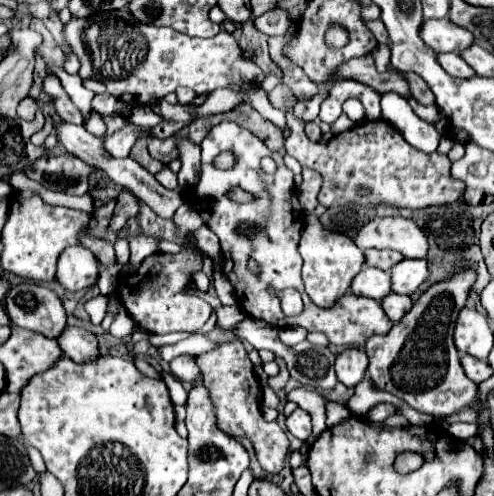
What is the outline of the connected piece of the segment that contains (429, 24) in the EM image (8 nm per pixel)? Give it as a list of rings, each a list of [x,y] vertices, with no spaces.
[[[448,17],[438,21],[424,21],[420,37],[436,53],[448,53],[448,51],[462,53],[474,43],[472,33],[462,27],[456,27]]]

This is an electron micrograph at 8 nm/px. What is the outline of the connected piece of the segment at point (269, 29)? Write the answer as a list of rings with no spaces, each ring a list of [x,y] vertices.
[[[274,7],[272,11],[268,11],[260,17],[254,17],[256,31],[260,31],[268,37],[270,35],[286,35],[292,25],[294,25],[294,19],[288,17],[288,11],[280,9],[280,7]]]

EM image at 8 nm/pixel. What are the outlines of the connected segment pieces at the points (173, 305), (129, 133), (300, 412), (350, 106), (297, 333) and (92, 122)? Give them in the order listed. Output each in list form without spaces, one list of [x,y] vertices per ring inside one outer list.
[[[184,249],[180,253],[156,253],[146,257],[140,267],[128,269],[126,275],[118,275],[116,295],[124,303],[134,325],[148,333],[172,333],[172,331],[200,331],[204,321],[208,321],[212,307],[190,295],[194,275],[202,271],[202,261],[208,255],[200,249]]]
[[[128,121],[128,125],[120,131],[116,131],[114,135],[110,135],[106,141],[104,141],[104,147],[106,151],[112,155],[112,157],[126,157],[132,149],[132,145],[136,143],[138,139],[138,131],[142,127],[136,127],[134,123]]]
[[[296,409],[290,417],[286,417],[286,429],[300,441],[308,441],[310,433],[312,433],[312,423],[310,423],[310,415],[304,409]]]
[[[348,99],[342,109],[344,109],[344,113],[346,113],[352,121],[356,121],[356,123],[364,119],[364,105],[362,105],[358,99]]]
[[[284,327],[284,329],[280,329],[280,339],[286,345],[296,345],[306,339],[306,331],[300,327]]]
[[[92,113],[92,117],[88,119],[88,123],[86,123],[86,129],[92,133],[92,135],[96,135],[96,137],[102,137],[104,135],[104,121],[98,117],[98,113]]]

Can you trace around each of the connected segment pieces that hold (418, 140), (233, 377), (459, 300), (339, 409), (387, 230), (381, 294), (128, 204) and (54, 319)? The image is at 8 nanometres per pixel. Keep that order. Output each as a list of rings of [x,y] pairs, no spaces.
[[[388,91],[382,95],[382,119],[392,123],[392,127],[396,127],[404,139],[424,151],[424,153],[434,153],[440,141],[438,131],[434,129],[432,123],[422,121],[410,107],[408,99],[402,95],[396,95],[394,91]]]
[[[226,343],[212,351],[206,351],[198,355],[196,365],[202,371],[202,385],[208,389],[214,411],[216,411],[216,423],[218,427],[236,439],[248,439],[256,451],[256,457],[264,471],[278,473],[282,471],[286,457],[290,453],[290,441],[286,437],[286,431],[278,423],[268,423],[262,417],[260,409],[260,387],[258,377],[254,375],[254,367],[248,359],[248,353],[242,343]]]
[[[460,269],[456,275],[424,291],[414,307],[402,317],[398,325],[390,329],[388,335],[372,335],[366,341],[366,355],[370,359],[368,375],[376,389],[388,391],[406,401],[412,409],[432,417],[454,415],[462,407],[474,405],[478,401],[478,387],[464,375],[458,349],[452,341],[456,317],[464,307],[474,281],[474,269]]]
[[[328,401],[326,407],[330,407],[330,415],[326,417],[326,425],[328,425],[328,427],[332,427],[334,423],[342,423],[344,419],[350,417],[350,413],[348,413],[348,409],[346,409],[344,405],[338,405],[338,403],[334,403],[334,401]]]
[[[376,217],[360,229],[354,243],[360,249],[394,249],[408,259],[422,259],[428,253],[424,231],[406,217]]]
[[[364,267],[352,281],[350,291],[354,295],[382,301],[390,293],[390,273],[380,271],[376,267]]]
[[[122,193],[120,197],[118,197],[118,203],[116,203],[116,209],[114,209],[114,215],[112,215],[112,223],[110,223],[110,231],[112,233],[116,233],[116,231],[120,231],[124,225],[126,225],[126,219],[128,217],[134,217],[134,215],[138,215],[140,213],[140,203],[138,203],[138,199],[134,197],[134,195],[130,195],[130,193]]]
[[[18,283],[6,297],[8,315],[14,325],[58,339],[66,327],[66,309],[60,297],[34,283]]]

